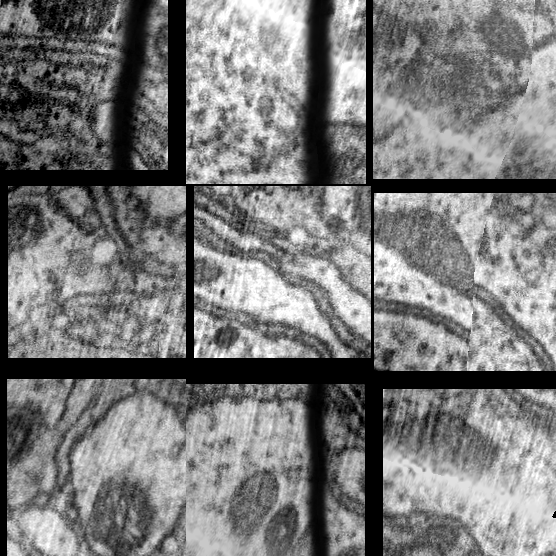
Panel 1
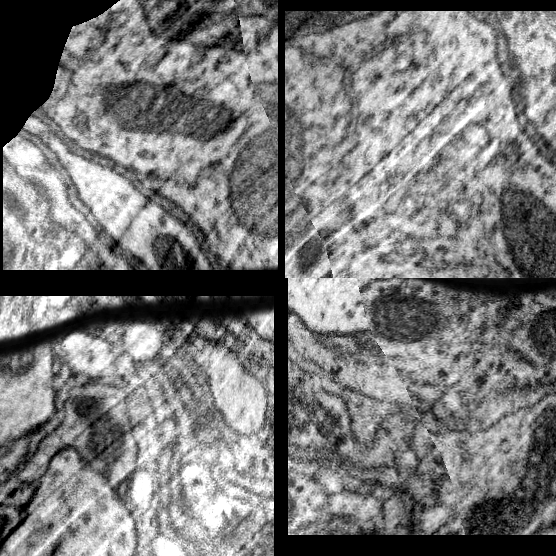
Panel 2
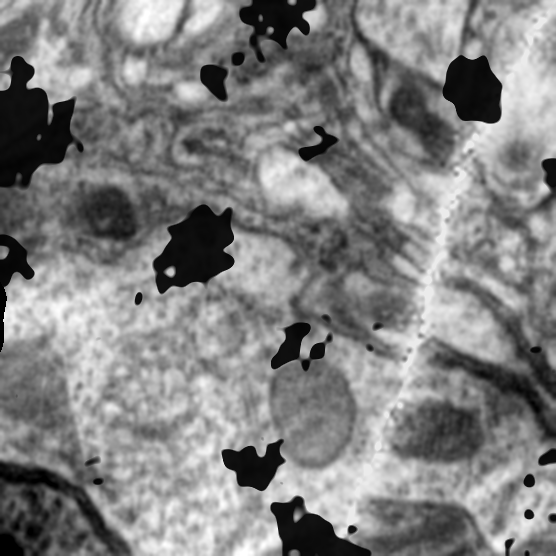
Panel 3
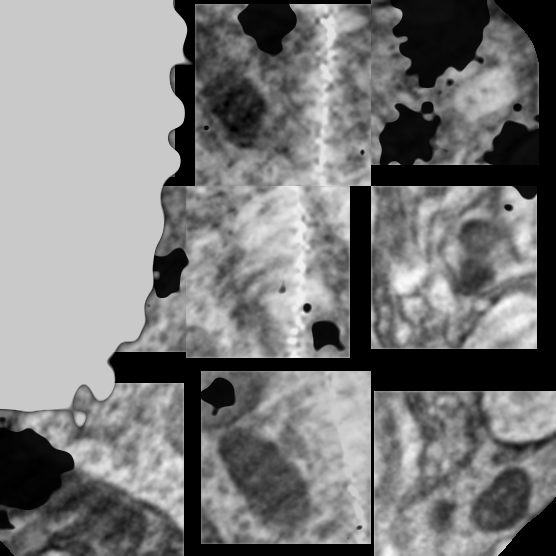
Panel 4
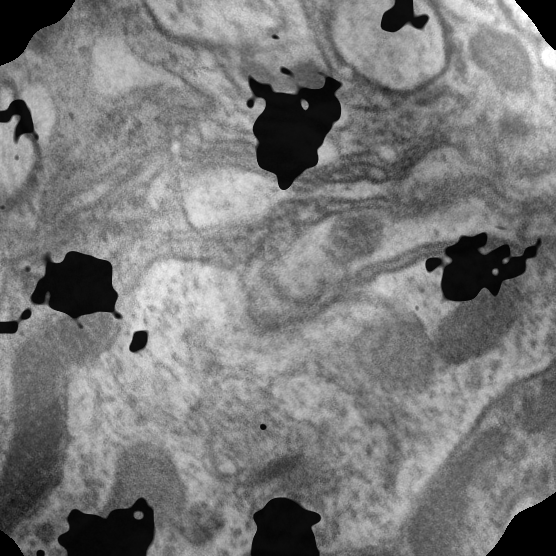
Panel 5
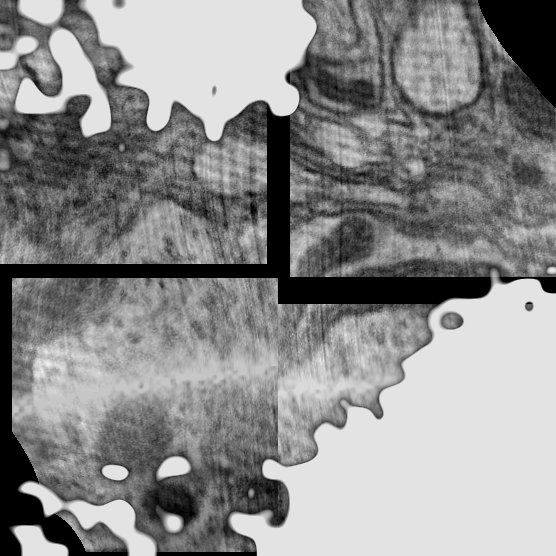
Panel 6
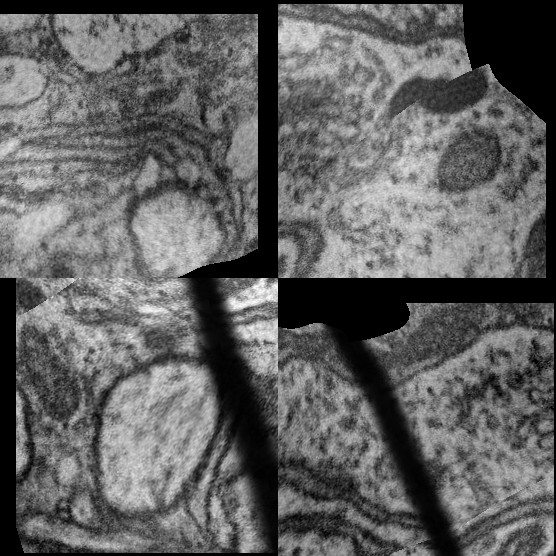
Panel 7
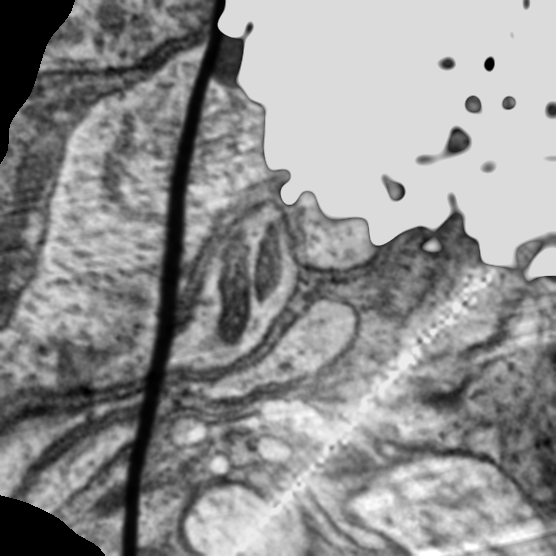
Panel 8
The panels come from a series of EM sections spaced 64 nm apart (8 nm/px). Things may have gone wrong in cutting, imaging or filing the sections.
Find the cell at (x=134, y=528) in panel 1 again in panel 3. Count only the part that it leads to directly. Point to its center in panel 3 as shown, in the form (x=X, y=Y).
(x=526, y=117)

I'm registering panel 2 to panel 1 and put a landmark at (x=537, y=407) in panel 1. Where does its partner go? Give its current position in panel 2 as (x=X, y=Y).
(x=37, y=119)

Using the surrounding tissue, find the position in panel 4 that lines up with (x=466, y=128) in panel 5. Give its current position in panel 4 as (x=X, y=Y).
(x=438, y=465)

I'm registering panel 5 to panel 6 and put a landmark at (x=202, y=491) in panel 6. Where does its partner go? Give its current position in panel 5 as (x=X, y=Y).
(x=220, y=500)

